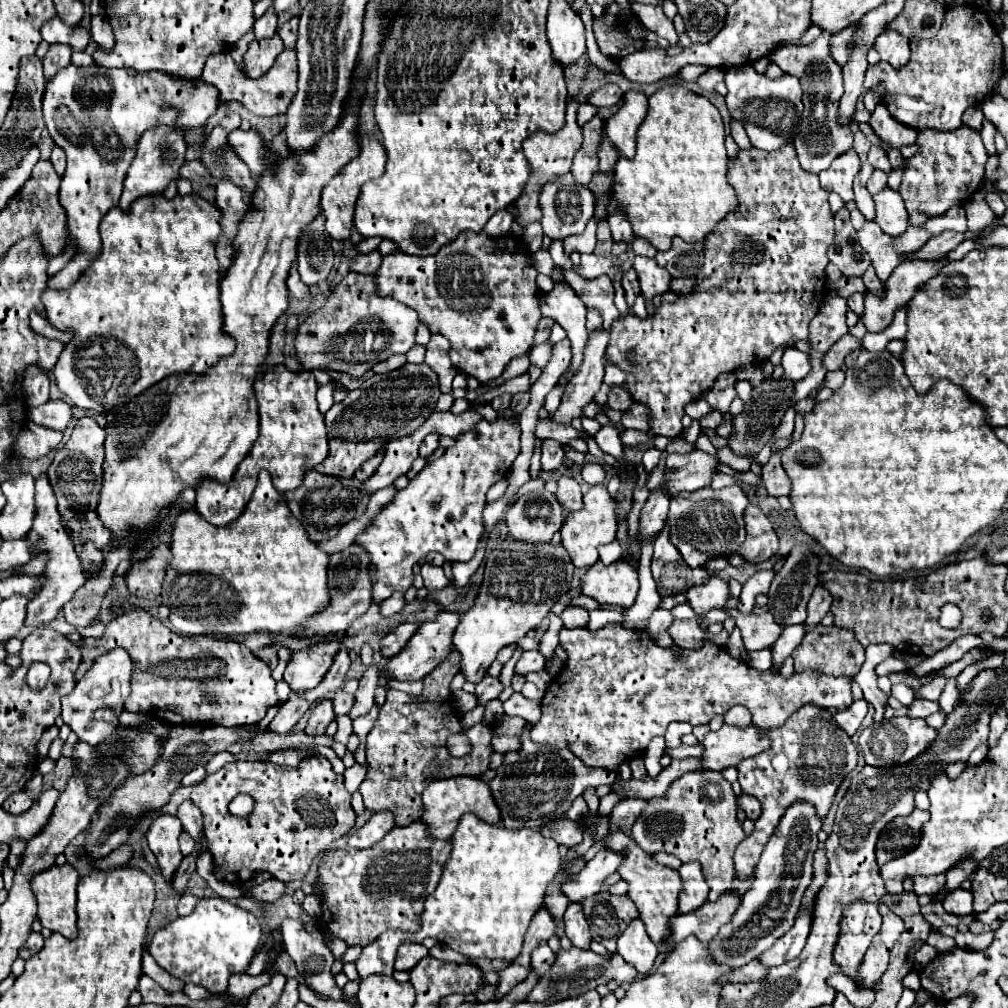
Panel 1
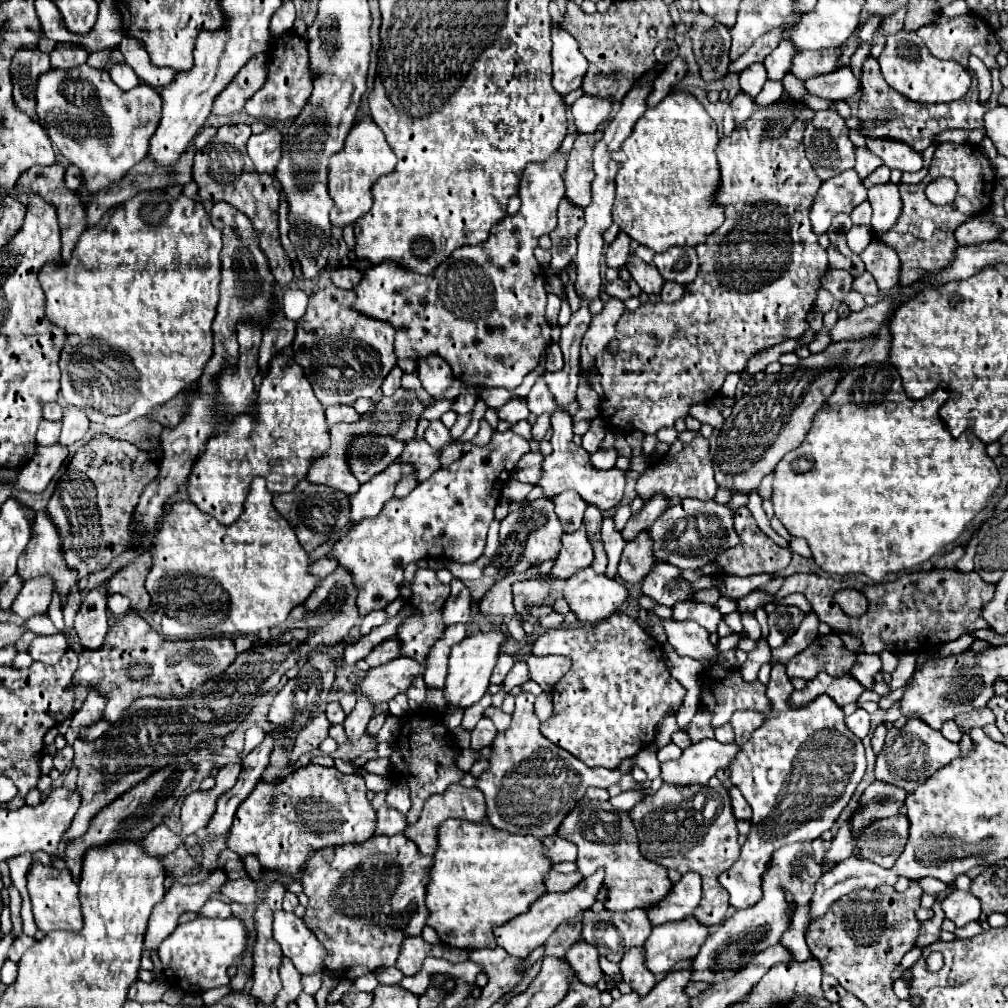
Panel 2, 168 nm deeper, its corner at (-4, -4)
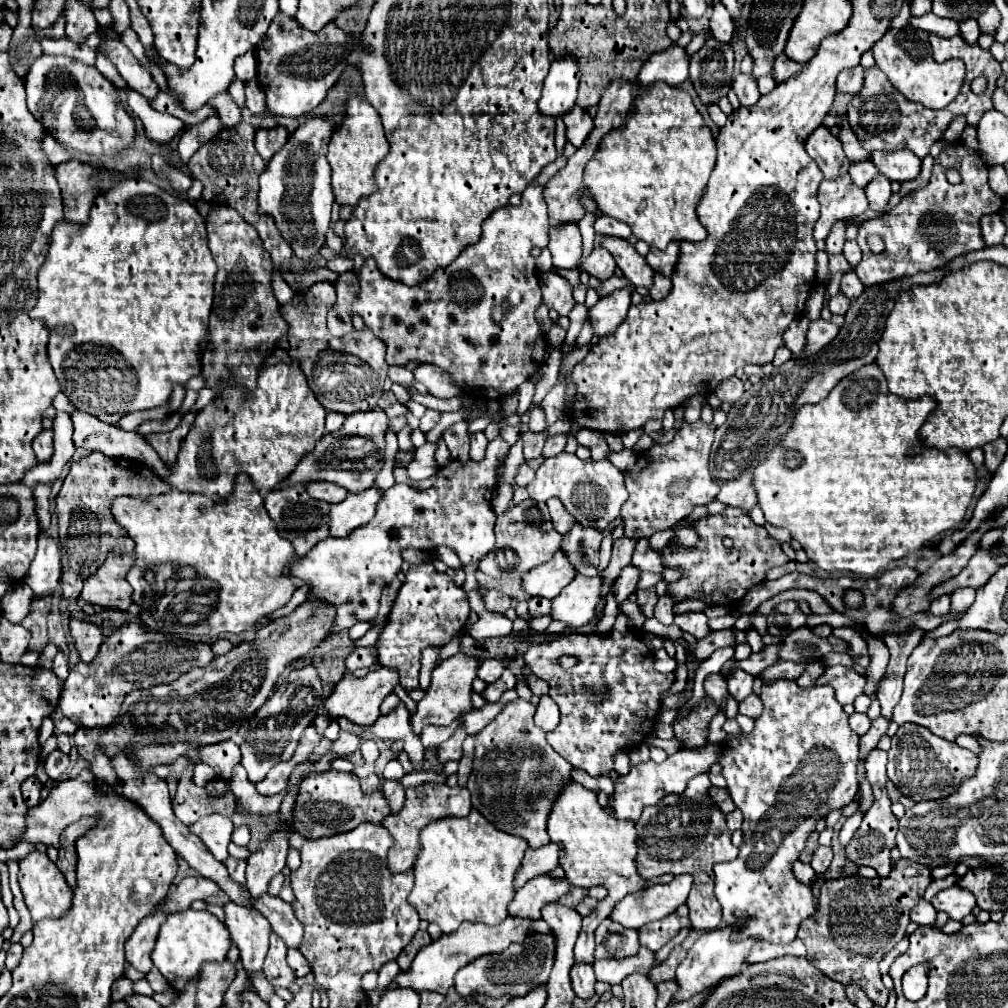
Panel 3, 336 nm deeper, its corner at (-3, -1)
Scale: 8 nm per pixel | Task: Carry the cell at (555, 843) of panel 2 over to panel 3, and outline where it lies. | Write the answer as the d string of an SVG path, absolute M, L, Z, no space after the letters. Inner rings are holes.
M549 843L549 845L543 845L541 849L527 849L523 863L521 863L521 869L517 869L513 887L521 889L529 879L545 875L545 873L553 871L557 865L559 865L557 845Z

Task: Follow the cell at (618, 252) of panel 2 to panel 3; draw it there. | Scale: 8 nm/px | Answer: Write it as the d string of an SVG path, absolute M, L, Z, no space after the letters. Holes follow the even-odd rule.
M595 247L595 249L591 251L591 255L579 265L579 271L585 271L587 275L605 281L607 277L613 275L613 271L615 271L615 261L613 261L613 257L607 253L607 249Z

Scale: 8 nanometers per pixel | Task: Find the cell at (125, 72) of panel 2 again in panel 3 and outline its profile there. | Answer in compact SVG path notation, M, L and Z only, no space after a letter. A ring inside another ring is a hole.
M127 93L127 103L133 109L133 113L143 121L145 135L153 143L167 145L185 127L185 123L181 119L151 109L149 101L145 97L141 97L139 93Z

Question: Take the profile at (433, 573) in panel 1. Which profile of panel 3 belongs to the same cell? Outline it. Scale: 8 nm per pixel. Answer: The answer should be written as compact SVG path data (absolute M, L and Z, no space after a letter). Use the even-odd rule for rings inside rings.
M429 561L411 565L405 573L405 581L401 583L393 609L389 613L389 625L383 627L377 639L379 661L387 661L387 665L399 673L399 683L403 689L417 689L423 647L445 646L461 633L467 619L467 595L461 587L455 585L455 581L447 573L439 573Z

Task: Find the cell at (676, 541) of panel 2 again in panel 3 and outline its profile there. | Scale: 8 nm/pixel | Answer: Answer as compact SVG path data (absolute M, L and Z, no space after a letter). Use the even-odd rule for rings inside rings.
M637 541L633 559L631 559L633 567L637 567L639 571L651 571L651 573L663 573L663 565L661 565L661 553L653 551L653 549L645 549L643 541Z

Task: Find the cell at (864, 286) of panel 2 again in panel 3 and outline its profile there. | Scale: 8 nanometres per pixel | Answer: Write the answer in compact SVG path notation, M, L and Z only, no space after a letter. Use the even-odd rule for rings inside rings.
M847 271L841 279L841 287L839 293L843 293L849 299L857 299L863 293L863 283L859 281L859 277L855 275L855 271Z

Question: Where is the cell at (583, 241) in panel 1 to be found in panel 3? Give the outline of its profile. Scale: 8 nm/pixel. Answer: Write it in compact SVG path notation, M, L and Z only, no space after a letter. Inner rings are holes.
M653 85L653 87L647 87L639 97L637 101L631 105L631 109L627 111L621 127L617 129L611 129L603 141L601 141L601 147L599 151L595 153L595 157L589 161L589 165L585 167L585 187L589 191L589 195L595 199L595 203L599 205L599 211L613 217L613 219L619 219L619 221L625 221L631 229L633 229L633 235L641 241L645 241L647 245L651 247L657 247L657 249L665 249L665 245L669 241L701 241L705 239L705 227L697 221L697 213L695 213L695 207L697 207L697 201L701 199L705 187L707 187L707 181L709 181L709 175L713 171L713 165L715 165L715 139L711 135L711 131L705 127L703 123L703 117L697 113L695 105L693 105L693 99L689 97L689 93L685 93L683 89L679 87L669 87L669 85Z

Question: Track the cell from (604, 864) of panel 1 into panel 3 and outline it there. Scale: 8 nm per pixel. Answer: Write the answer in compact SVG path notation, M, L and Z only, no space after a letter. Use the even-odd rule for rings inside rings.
M507 917L503 923L489 927L483 923L461 923L461 927L453 933L443 933L437 941L421 949L413 965L407 971L399 971L399 975L393 979L397 987L407 987L413 991L435 991L435 993L447 993L453 987L453 977L455 973L469 965L469 961L485 955L485 953L501 953L501 949L509 947L513 941L523 941L527 937L531 921L529 919L519 919L519 917Z

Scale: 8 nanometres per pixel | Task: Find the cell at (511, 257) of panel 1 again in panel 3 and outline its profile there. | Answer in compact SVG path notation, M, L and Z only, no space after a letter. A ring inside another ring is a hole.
M533 183L523 191L519 207L493 211L483 223L481 239L417 287L381 277L373 259L367 259L359 273L339 275L337 301L327 313L327 327L339 337L345 327L349 331L351 315L357 313L387 345L389 365L407 365L413 359L433 363L447 371L465 395L477 401L497 401L531 379L547 355L547 343L535 321L535 309L543 297L531 257L533 247L547 243L549 219L543 187Z

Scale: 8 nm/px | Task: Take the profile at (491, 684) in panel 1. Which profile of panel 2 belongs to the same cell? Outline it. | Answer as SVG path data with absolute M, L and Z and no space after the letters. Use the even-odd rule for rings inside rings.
M488 692L482 700L478 700L478 704L472 704L472 706L464 712L462 726L464 726L466 730L472 730L472 728L478 724L478 720L482 718L482 714L484 714L484 710L486 710L488 706L492 706L492 694L490 694L490 692Z

